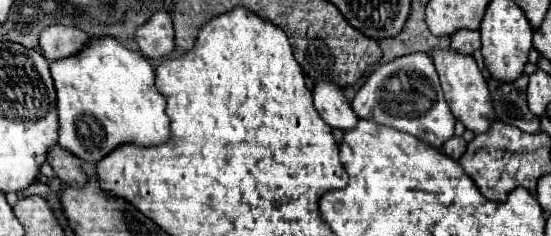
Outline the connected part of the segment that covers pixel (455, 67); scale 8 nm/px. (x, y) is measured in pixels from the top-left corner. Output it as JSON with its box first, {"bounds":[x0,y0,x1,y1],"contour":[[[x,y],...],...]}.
{"bounds":[427,48,495,134],"contour":[[[433,48],[427,52],[435,64],[435,70],[439,74],[441,80],[441,88],[445,92],[445,100],[451,108],[451,112],[455,114],[457,120],[461,120],[465,124],[465,128],[473,130],[475,134],[481,134],[489,128],[491,120],[495,120],[495,114],[491,110],[491,100],[489,100],[489,90],[487,90],[487,82],[481,74],[481,70],[477,68],[477,62],[473,60],[473,56],[469,54],[459,54],[457,50],[439,50]]]}

